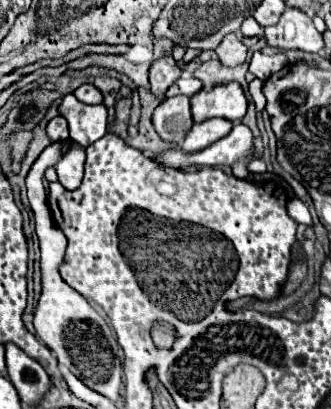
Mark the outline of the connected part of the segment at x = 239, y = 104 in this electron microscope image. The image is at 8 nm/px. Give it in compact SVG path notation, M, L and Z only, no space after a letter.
M228 83L228 85L216 85L212 91L204 89L198 91L196 95L192 95L190 105L196 123L212 117L222 117L234 123L246 115L248 101L238 83Z

